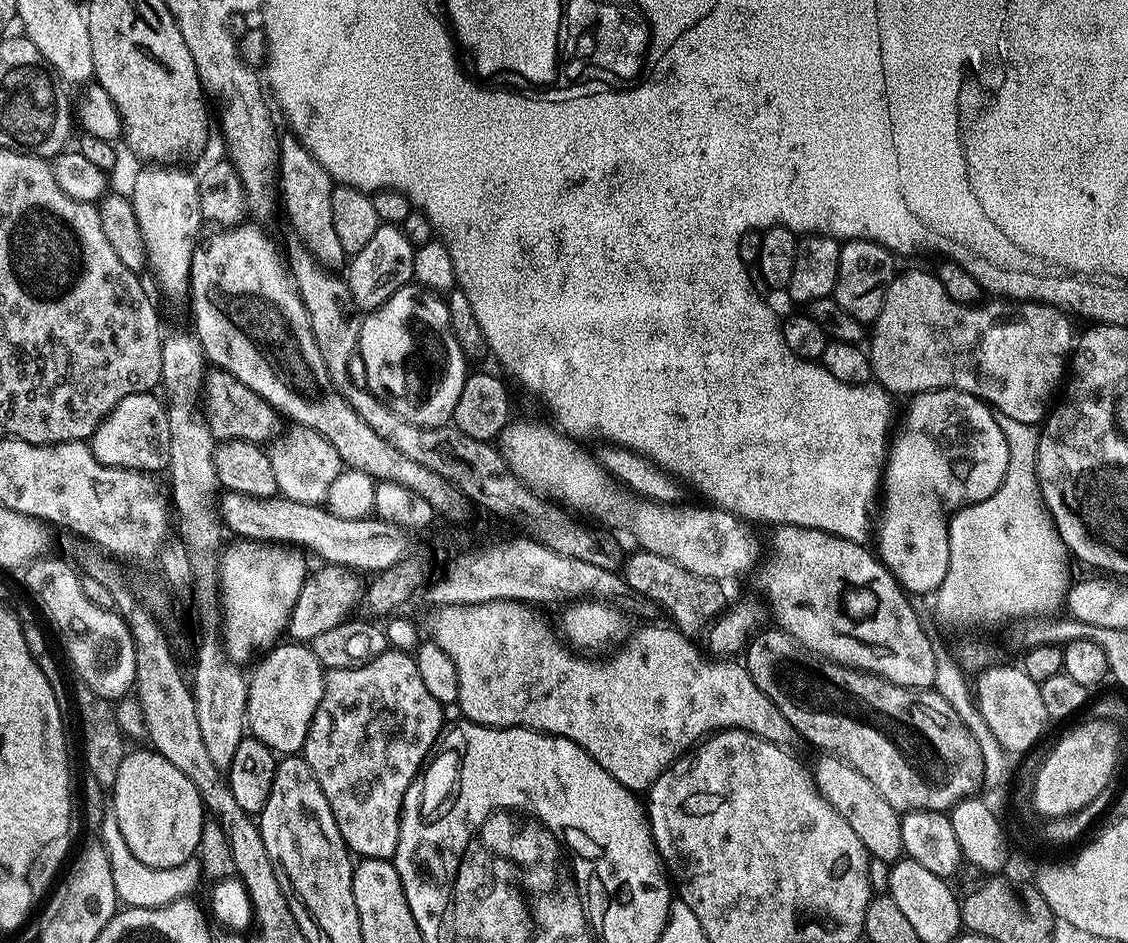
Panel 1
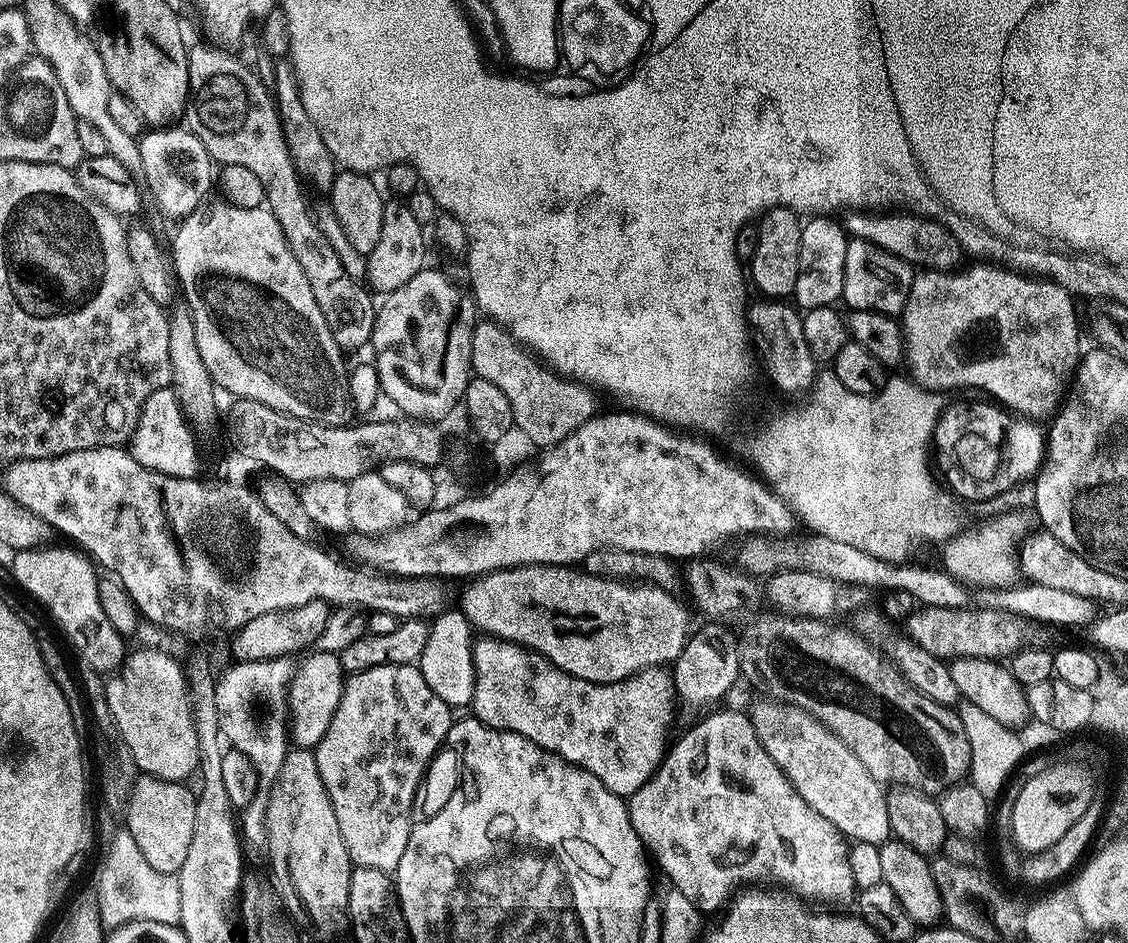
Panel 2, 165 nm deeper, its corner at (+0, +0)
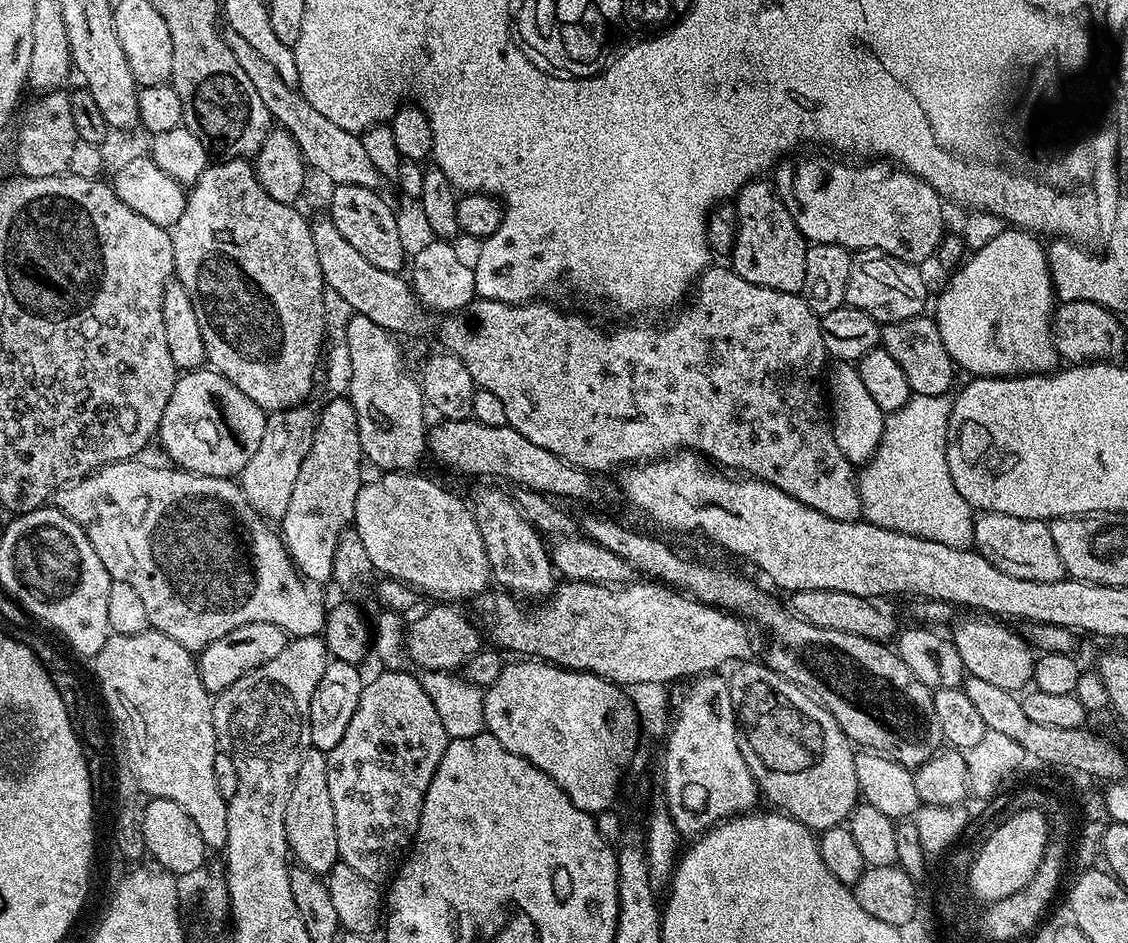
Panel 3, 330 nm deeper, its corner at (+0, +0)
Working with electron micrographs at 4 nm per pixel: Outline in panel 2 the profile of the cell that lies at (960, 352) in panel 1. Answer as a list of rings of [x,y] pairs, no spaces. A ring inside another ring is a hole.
[[[976,262],[973,268],[968,268],[965,272],[960,271],[920,270],[912,277],[912,289],[902,313],[906,360],[909,365],[912,363],[913,373],[911,372],[911,375],[923,388],[935,390],[941,394],[948,394],[951,388],[977,388],[980,392],[989,392],[993,396],[989,396],[993,401],[999,402],[1005,409],[1021,414],[1023,417],[1051,417],[1065,399],[1082,359],[1082,347],[1080,348],[1082,324],[1081,321],[1080,324],[1076,321],[1076,308],[1072,305],[1074,303],[1073,295],[1051,278],[1037,278],[1035,275],[1025,274],[1023,271],[1013,270],[1008,266],[997,266],[992,262]]]

